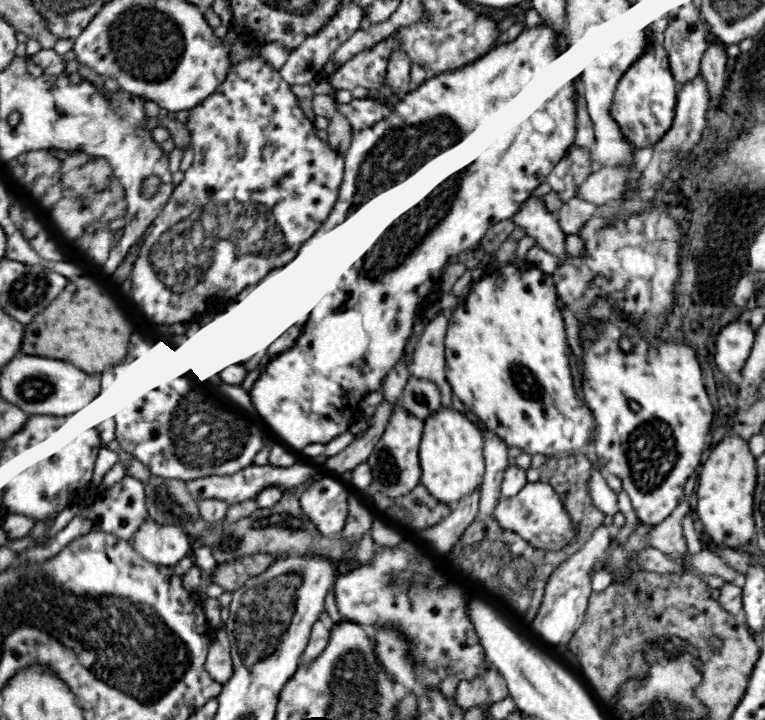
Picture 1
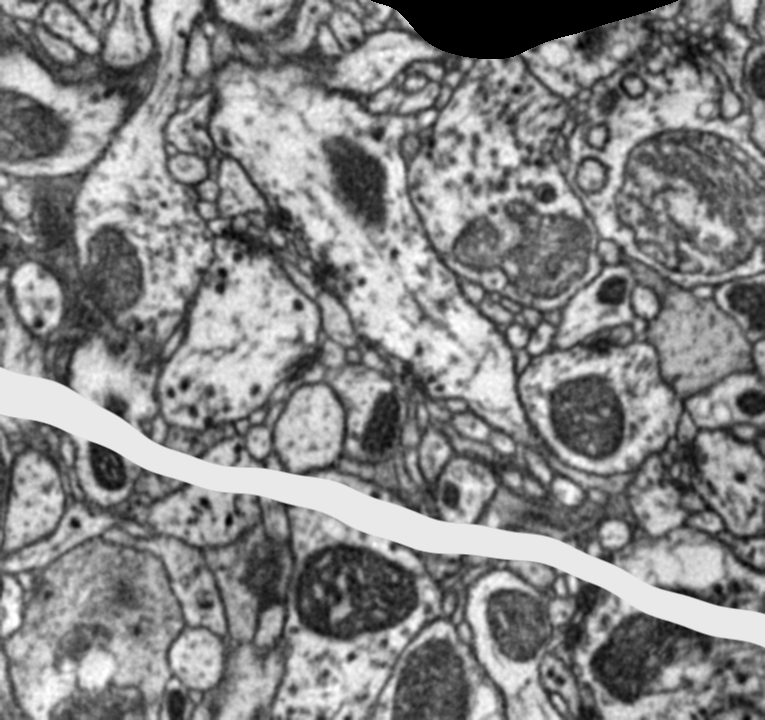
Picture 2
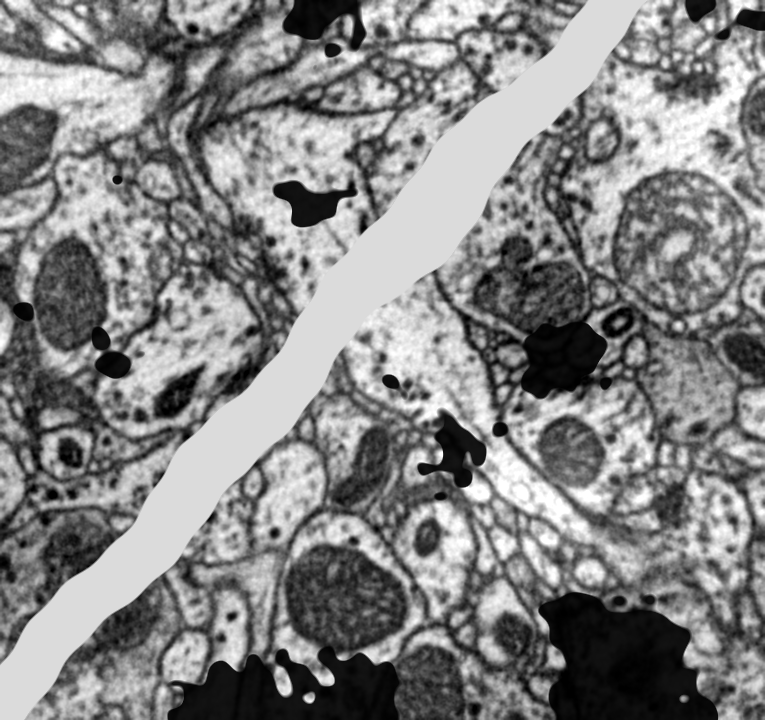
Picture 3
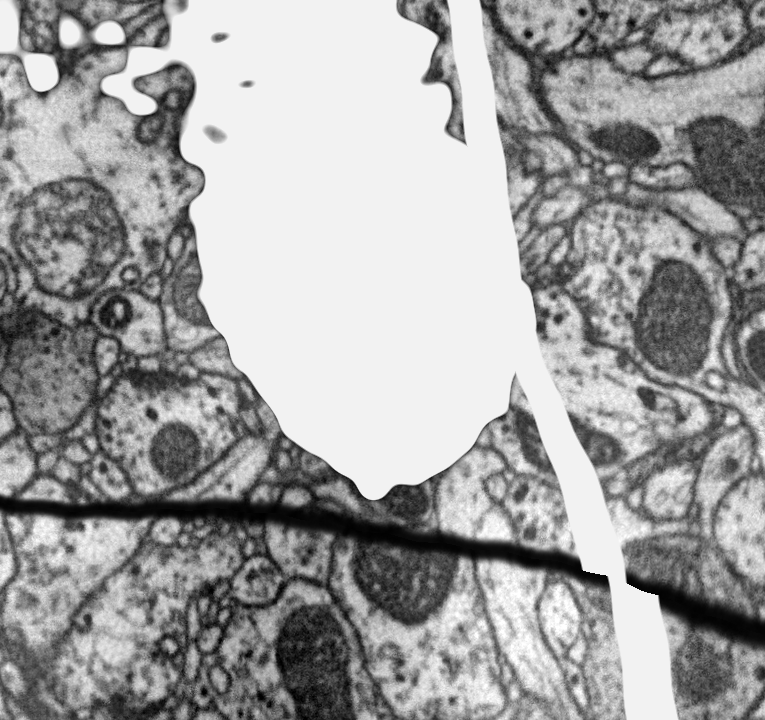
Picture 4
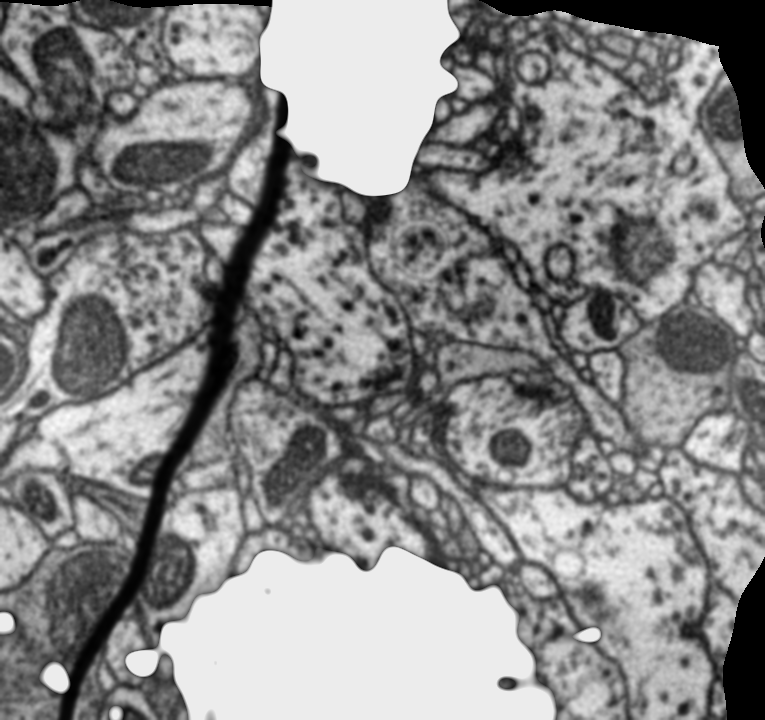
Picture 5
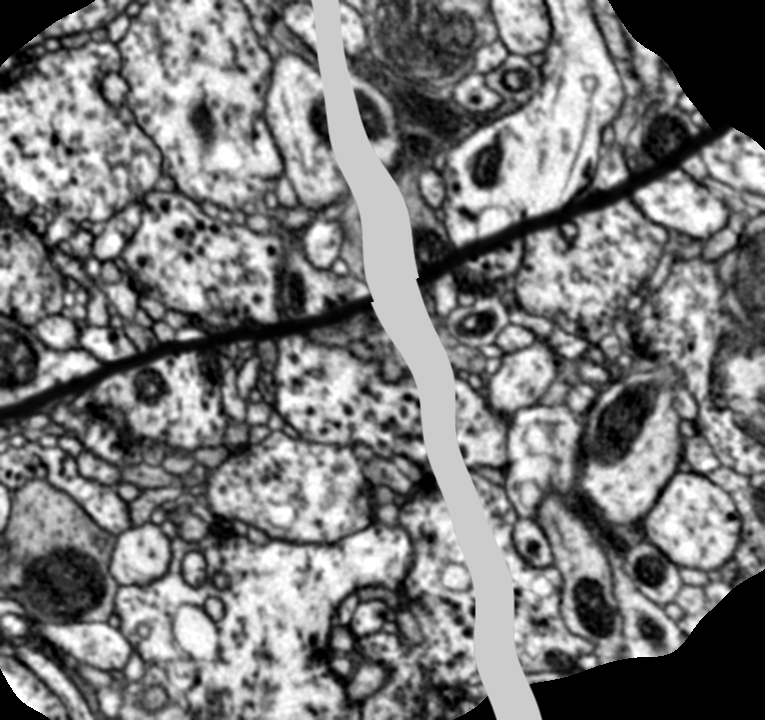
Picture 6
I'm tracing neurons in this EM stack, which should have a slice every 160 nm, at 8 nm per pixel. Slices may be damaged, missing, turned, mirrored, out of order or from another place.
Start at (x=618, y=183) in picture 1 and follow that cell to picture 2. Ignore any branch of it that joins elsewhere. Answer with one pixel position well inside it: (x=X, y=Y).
(x=188, y=169)

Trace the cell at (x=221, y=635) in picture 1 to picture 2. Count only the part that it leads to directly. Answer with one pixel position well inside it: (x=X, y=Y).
(x=558, y=678)

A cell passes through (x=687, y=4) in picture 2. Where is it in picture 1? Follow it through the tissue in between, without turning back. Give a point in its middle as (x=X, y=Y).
(x=1, y=0)

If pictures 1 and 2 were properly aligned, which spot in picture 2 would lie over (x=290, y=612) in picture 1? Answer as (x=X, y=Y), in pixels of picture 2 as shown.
(x=488, y=619)

